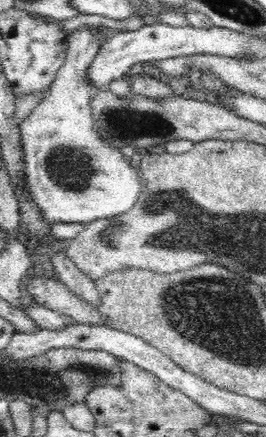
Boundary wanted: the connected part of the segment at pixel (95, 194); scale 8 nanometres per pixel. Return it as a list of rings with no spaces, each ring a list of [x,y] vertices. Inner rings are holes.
[[[84,25],[68,35],[65,63],[43,99],[20,123],[25,186],[52,224],[85,225],[103,217],[123,215],[137,203],[143,191],[138,167],[131,166],[121,148],[97,134],[95,118],[91,116],[91,99],[99,88],[89,82],[89,63],[95,60],[103,44],[97,29],[101,30]]]

